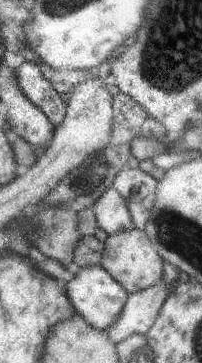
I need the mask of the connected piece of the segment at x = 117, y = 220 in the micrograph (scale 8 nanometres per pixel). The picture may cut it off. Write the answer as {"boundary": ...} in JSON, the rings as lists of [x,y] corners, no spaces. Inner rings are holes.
{"boundary":[[[112,186],[100,195],[100,199],[91,207],[97,226],[106,233],[134,229],[134,223],[128,211],[125,199]]]}

